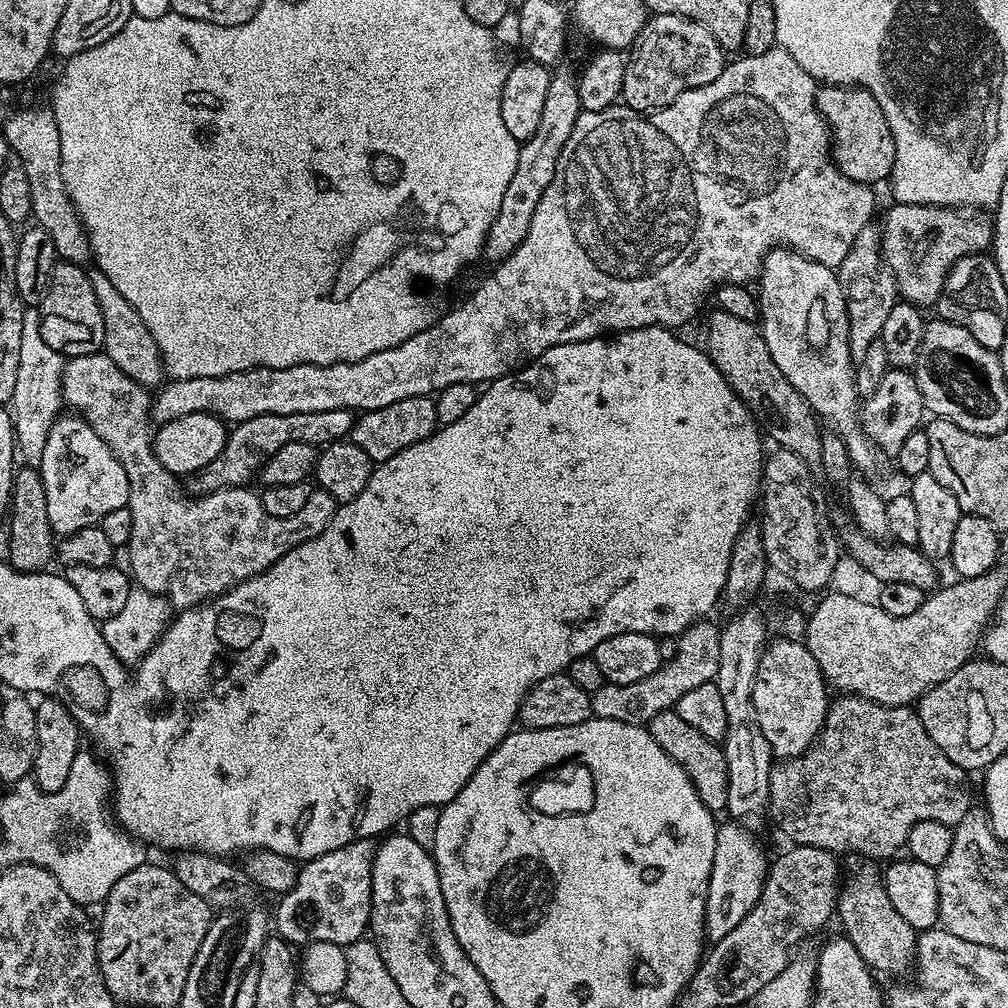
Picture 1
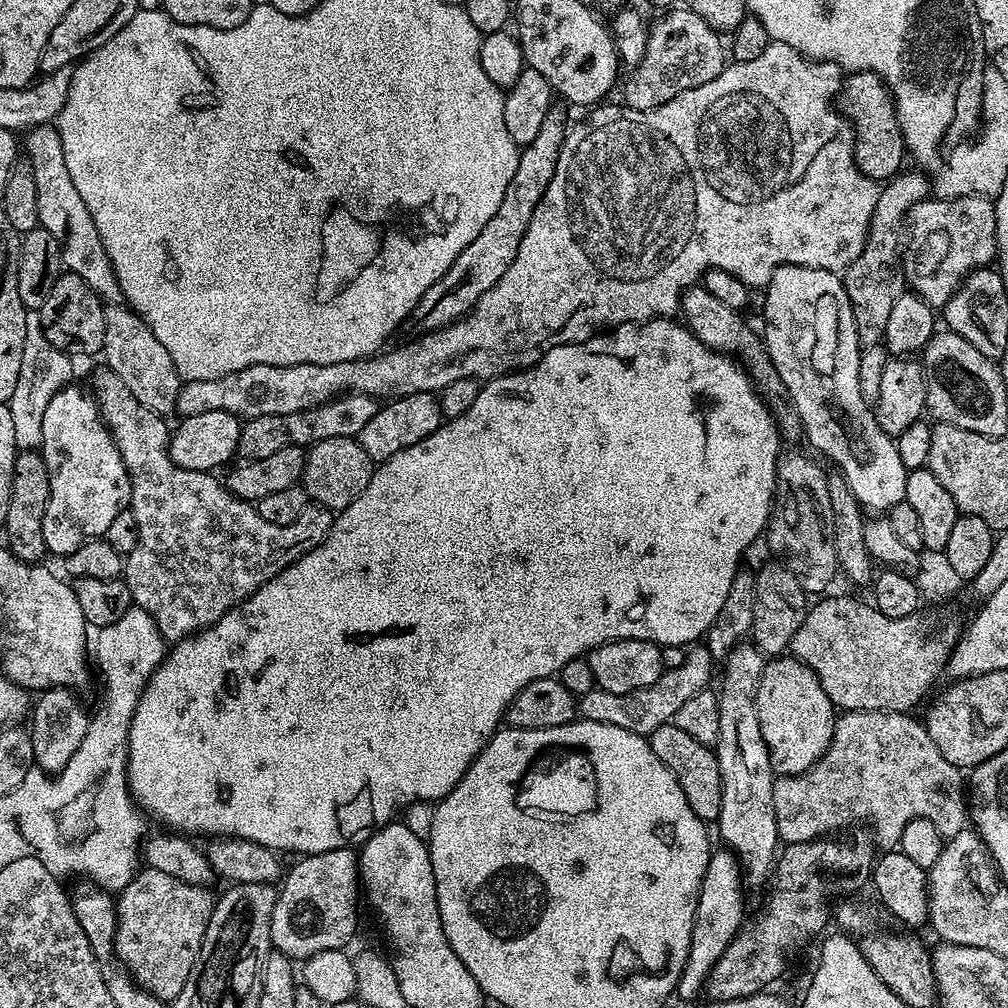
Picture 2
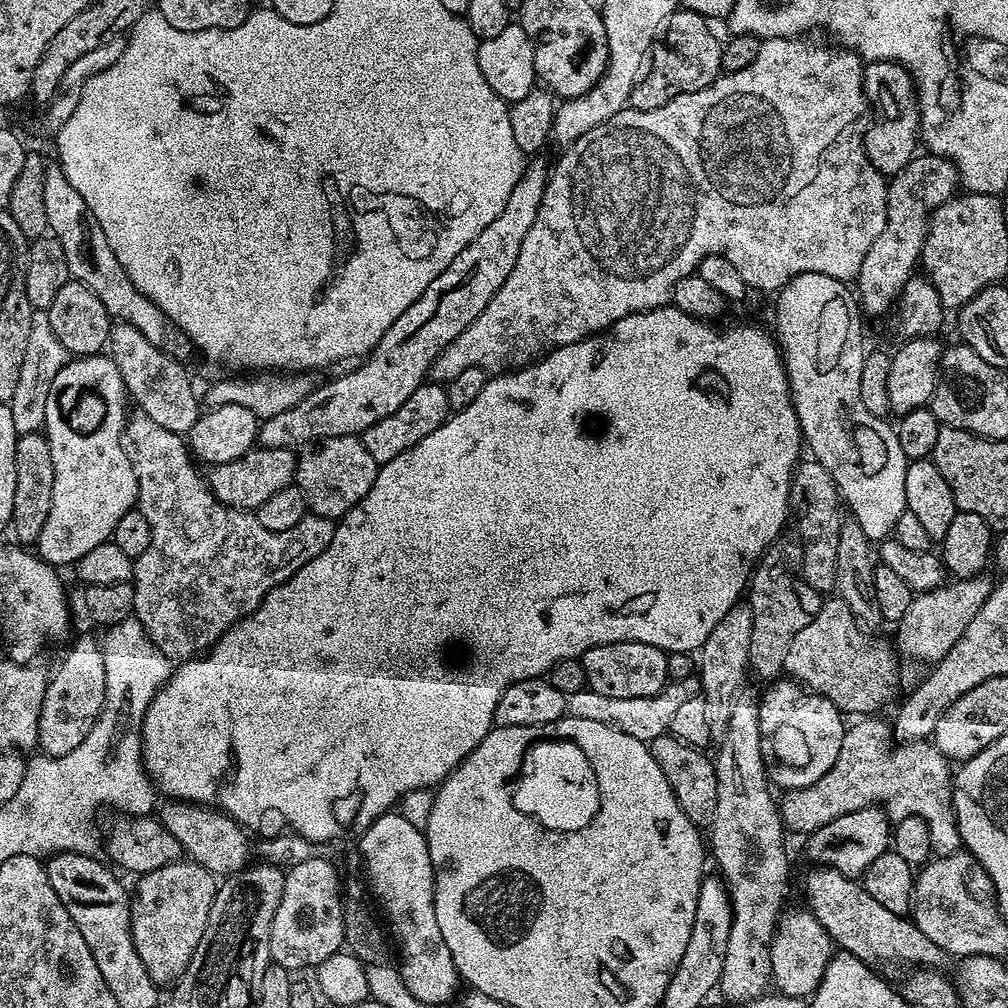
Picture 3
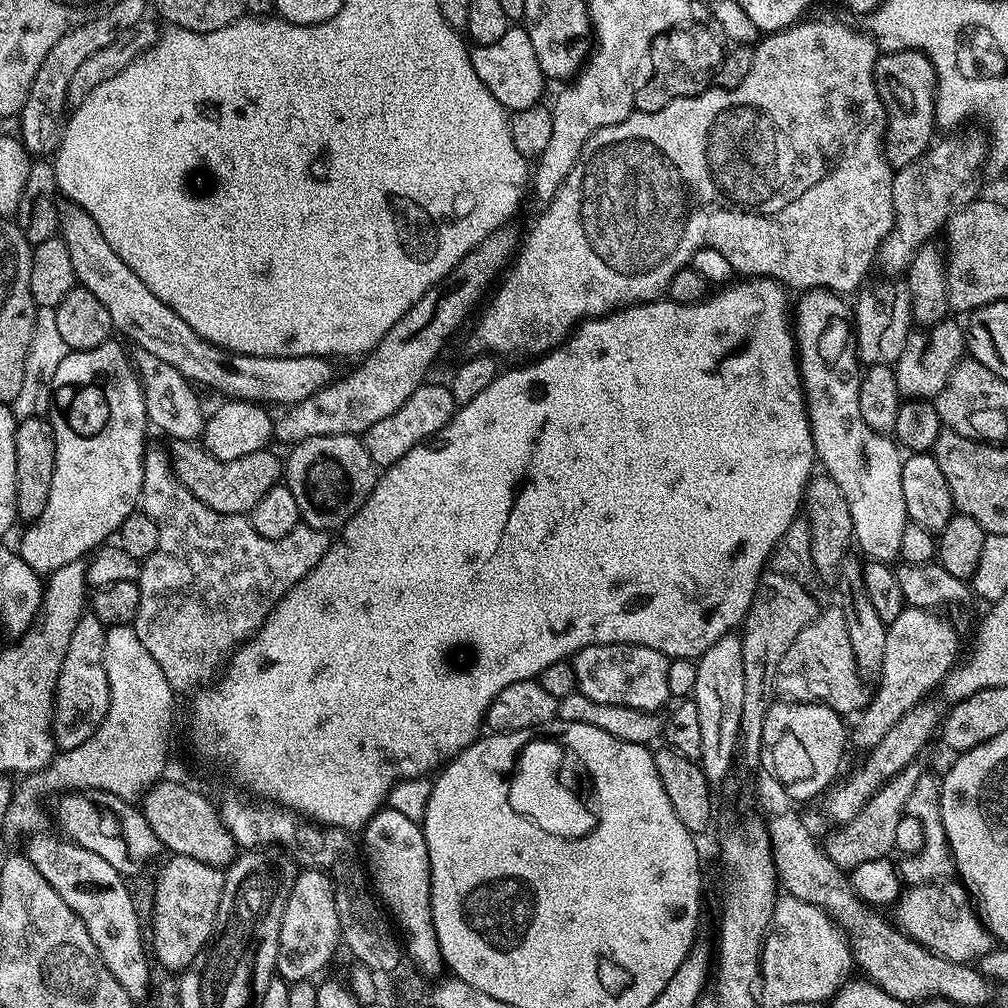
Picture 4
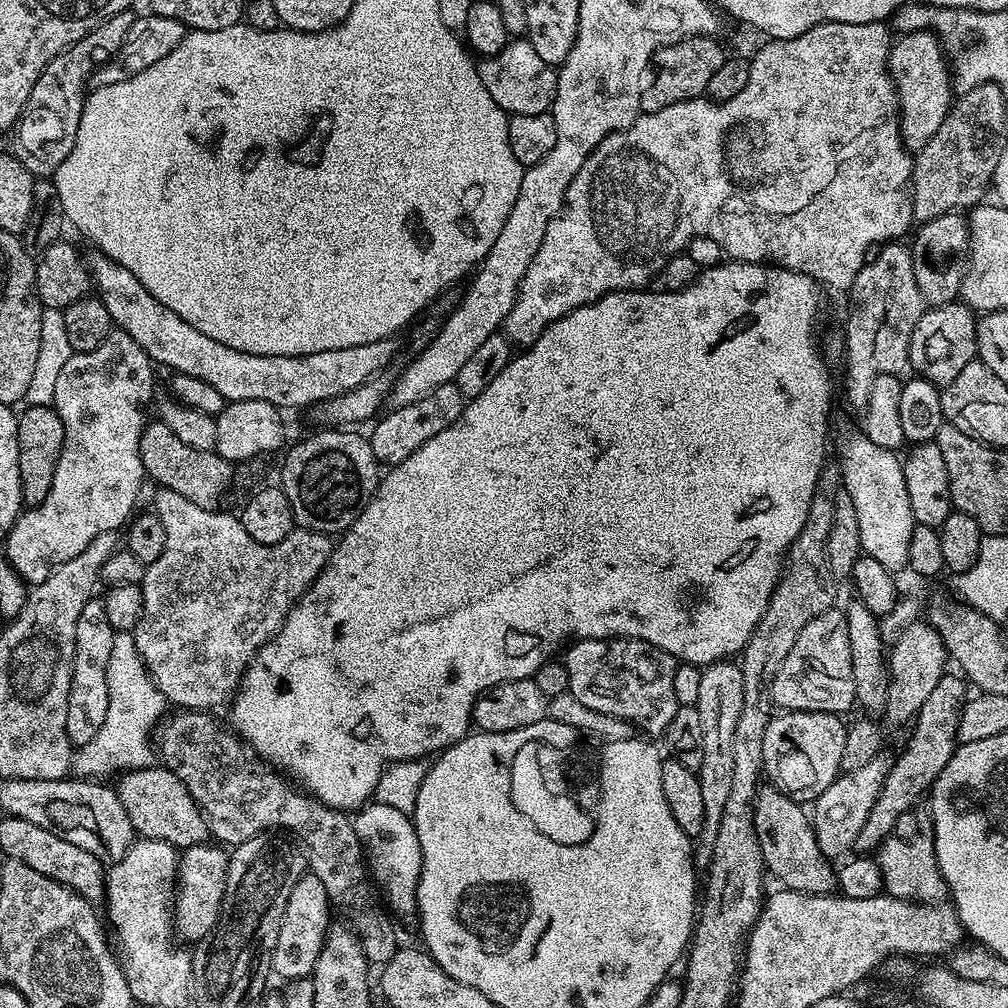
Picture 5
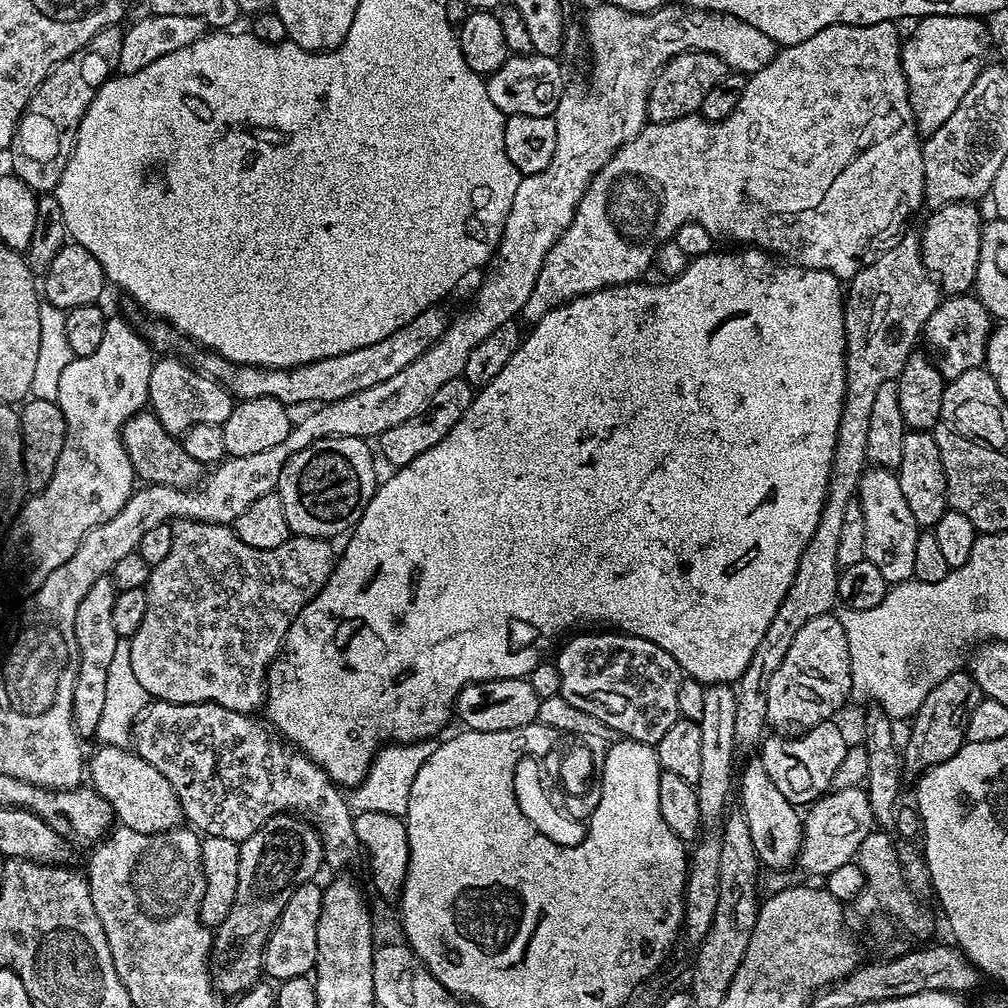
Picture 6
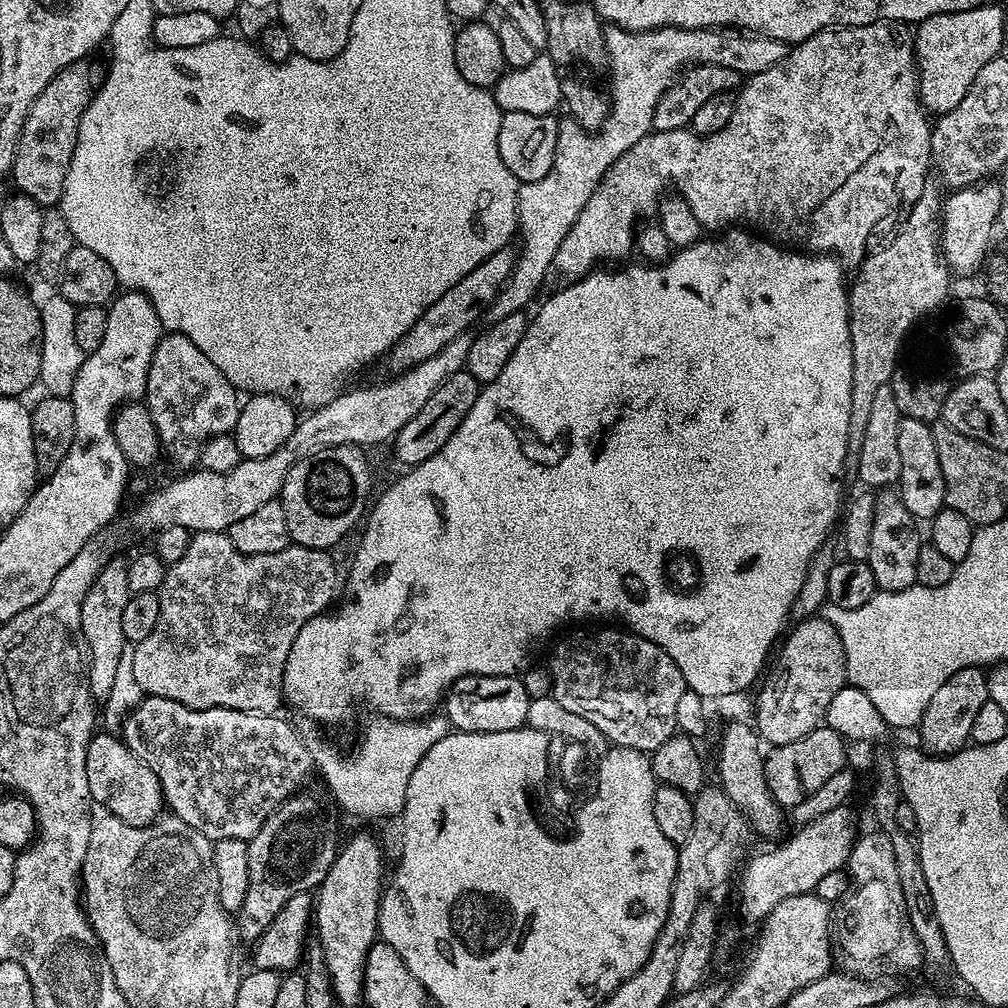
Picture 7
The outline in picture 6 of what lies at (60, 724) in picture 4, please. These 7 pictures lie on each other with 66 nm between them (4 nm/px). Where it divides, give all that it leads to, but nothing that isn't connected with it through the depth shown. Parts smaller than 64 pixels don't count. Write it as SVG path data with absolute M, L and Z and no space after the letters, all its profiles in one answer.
M107 575L98 578L94 586L86 593L86 598L78 606L76 619L76 637L80 651L80 669L74 686L74 710L76 733L81 738L95 737L102 710L106 707L106 676L110 671L110 662L114 659L114 650L122 643L122 637L114 630L114 602L118 589Z

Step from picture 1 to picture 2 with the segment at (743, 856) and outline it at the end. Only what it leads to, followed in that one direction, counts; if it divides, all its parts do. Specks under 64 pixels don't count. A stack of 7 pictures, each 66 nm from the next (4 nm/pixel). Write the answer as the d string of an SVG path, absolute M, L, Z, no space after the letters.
M726 848L713 851L708 860L706 874L702 880L702 890L699 891L698 909L695 911L694 928L691 931L690 954L687 955L686 966L679 976L677 997L690 1000L696 997L707 985L710 970L725 953L737 933L741 931L744 922L744 887L743 873L735 855Z

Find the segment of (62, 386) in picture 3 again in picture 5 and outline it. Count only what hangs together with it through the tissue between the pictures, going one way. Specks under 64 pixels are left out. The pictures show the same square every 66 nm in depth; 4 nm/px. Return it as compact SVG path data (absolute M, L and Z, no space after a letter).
M119 330L113 331L112 335L106 337L102 346L98 346L89 352L77 352L62 366L62 372L55 383L51 403L51 407L55 408L58 418L62 418L62 426L64 427L64 445L62 446L62 454L58 458L58 466L54 470L54 482L50 482L50 494L46 494L46 498L42 498L40 504L21 511L20 517L14 522L12 529L8 531L6 541L8 563L29 585L35 586L42 583L46 578L50 578L50 574L54 574L54 570L58 566L62 566L62 562L70 562L70 558L82 554L82 550L86 550L86 546L90 546L90 542L94 542L94 538L98 538L98 534L116 532L124 523L126 523L125 525L129 523L128 515L136 508L136 499L140 496L140 487L146 484L146 473L140 457L140 439L144 433L146 417L140 408L146 407L152 400L152 371L154 371L152 359L142 350L142 346L138 346L138 342L134 342L134 338L130 338L130 334Z

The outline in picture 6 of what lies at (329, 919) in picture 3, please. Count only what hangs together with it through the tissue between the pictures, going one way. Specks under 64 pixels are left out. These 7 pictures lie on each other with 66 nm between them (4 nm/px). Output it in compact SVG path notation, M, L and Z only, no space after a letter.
M316 882L298 886L294 894L290 894L290 902L282 910L278 922L272 925L272 933L264 947L265 977L273 981L289 980L309 975L315 969L318 954L318 918L322 918L322 898L324 888Z

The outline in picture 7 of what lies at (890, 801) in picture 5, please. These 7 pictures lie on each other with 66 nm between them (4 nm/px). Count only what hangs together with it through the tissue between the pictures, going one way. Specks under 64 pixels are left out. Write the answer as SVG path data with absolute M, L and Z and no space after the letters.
M979 667L958 670L958 674L946 678L946 683L934 694L934 698L930 698L930 706L926 706L918 725L921 740L919 743L929 753L937 756L951 756L952 753L959 752L971 741L974 717L988 700L988 678L985 669Z

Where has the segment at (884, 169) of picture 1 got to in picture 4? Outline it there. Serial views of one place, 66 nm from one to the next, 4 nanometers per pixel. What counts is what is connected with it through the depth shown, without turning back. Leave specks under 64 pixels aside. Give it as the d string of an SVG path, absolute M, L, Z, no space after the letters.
M913 48L890 52L879 57L876 88L880 91L880 100L888 115L888 125L884 131L884 156L893 169L899 170L926 151L937 135L936 71L923 52L916 52Z

